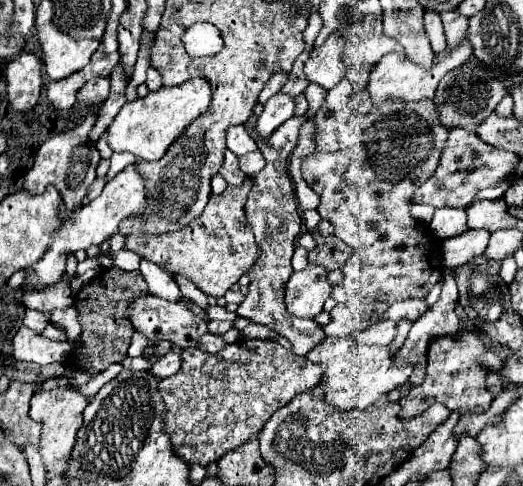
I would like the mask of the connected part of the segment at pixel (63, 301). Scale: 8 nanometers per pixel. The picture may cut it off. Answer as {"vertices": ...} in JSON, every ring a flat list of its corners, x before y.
{"vertices":[[63,273,61,279,53,285,49,285,49,289,33,289,33,287,27,287,23,291,25,299,23,303,31,309,39,309,43,313,51,313,53,309,61,309,61,307,69,307,73,305,75,301,75,293,71,291,69,287,69,275]]}

